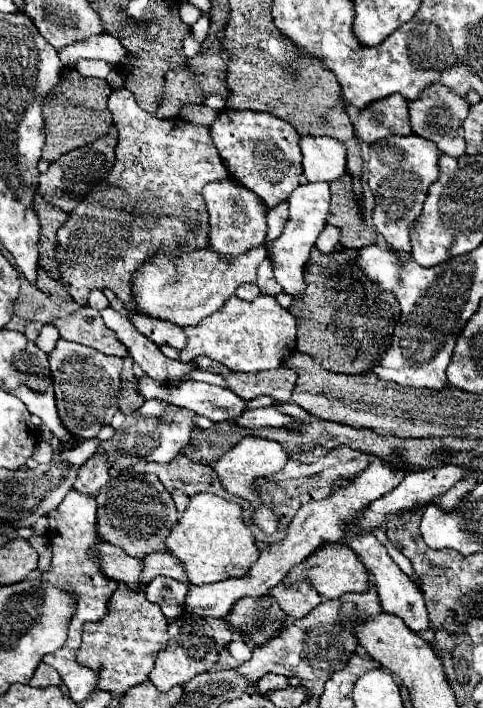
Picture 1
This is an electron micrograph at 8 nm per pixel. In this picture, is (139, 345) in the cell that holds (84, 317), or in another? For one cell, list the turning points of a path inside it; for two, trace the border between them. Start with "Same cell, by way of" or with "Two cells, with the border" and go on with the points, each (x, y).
Two cells, with the border (101, 312), (103, 322), (108, 326), (108, 329), (115, 332), (117, 338), (127, 347), (130, 355)

